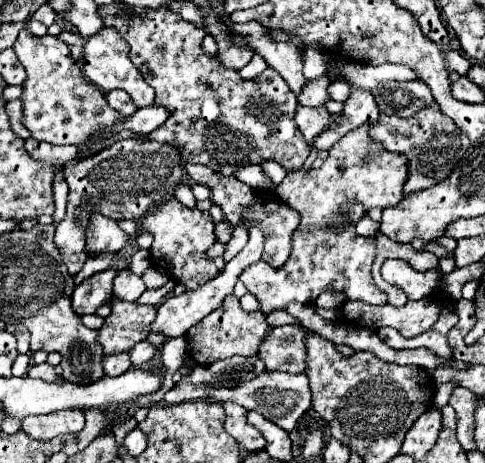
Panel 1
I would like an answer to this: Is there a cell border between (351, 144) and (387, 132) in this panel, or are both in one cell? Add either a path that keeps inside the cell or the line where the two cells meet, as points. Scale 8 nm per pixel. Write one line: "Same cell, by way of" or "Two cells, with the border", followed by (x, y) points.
Two cells, with the border (370, 125), (368, 133), (369, 138), (373, 142), (379, 143), (383, 150), (387, 152), (402, 154), (406, 158), (408, 176), (402, 189), (403, 198)

